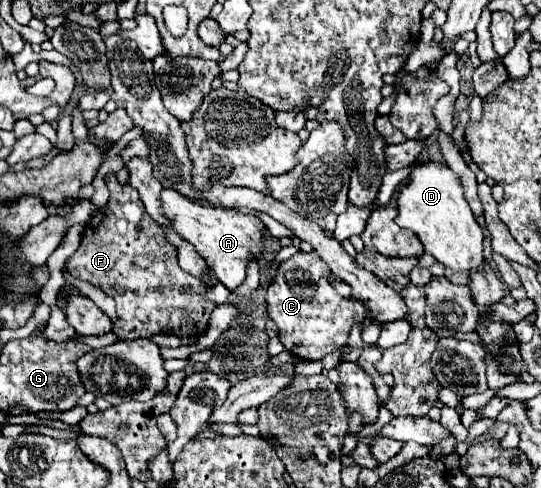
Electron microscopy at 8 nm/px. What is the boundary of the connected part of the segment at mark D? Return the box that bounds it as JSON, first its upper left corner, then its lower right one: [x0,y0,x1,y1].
[398,161,484,273]

